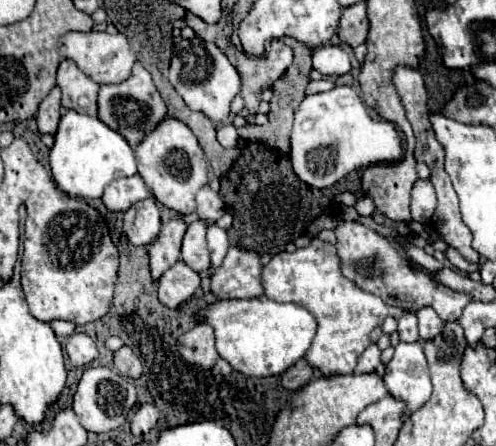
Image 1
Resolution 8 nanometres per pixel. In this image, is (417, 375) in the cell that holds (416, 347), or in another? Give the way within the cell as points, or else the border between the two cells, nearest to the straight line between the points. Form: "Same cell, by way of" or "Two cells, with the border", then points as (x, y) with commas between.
Same cell, by way of (418, 361)

